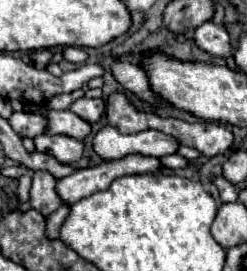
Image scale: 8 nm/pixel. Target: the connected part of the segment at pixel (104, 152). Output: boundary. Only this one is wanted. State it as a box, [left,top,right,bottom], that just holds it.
[93,126,179,160]

